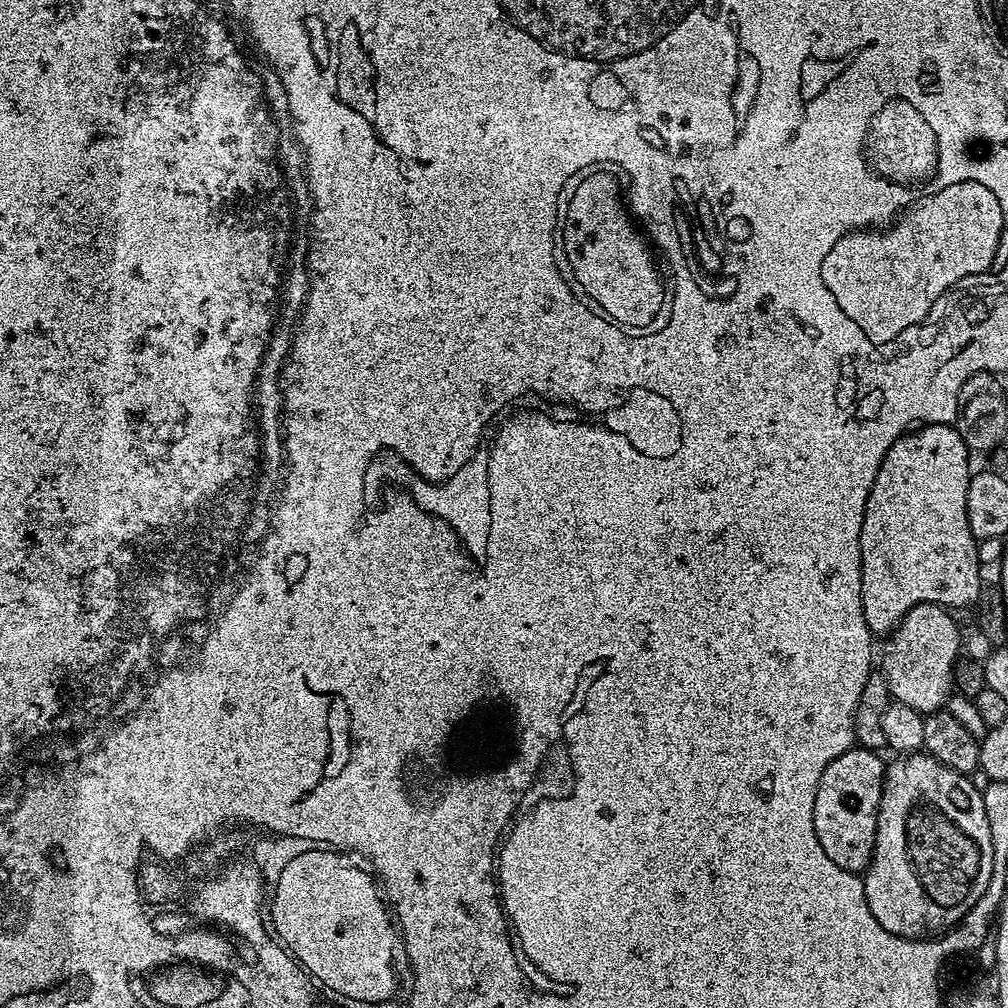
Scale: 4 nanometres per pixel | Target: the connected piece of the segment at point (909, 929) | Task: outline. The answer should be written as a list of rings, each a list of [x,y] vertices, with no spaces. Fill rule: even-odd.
[[[904,754],[896,761],[887,765],[884,773],[884,789],[880,799],[880,809],[876,819],[876,841],[872,851],[872,860],[868,863],[863,873],[864,889],[866,890],[866,902],[870,906],[870,914],[882,922],[886,930],[895,936],[905,936],[908,940],[923,940],[936,938],[953,928],[967,912],[972,909],[982,898],[982,890],[986,890],[986,882],[990,882],[990,870],[994,858],[994,842],[990,842],[990,818],[986,818],[986,806],[984,805],[984,793],[978,787],[971,784],[969,777],[962,772],[955,772],[942,762],[938,762],[933,756],[927,754]]]

